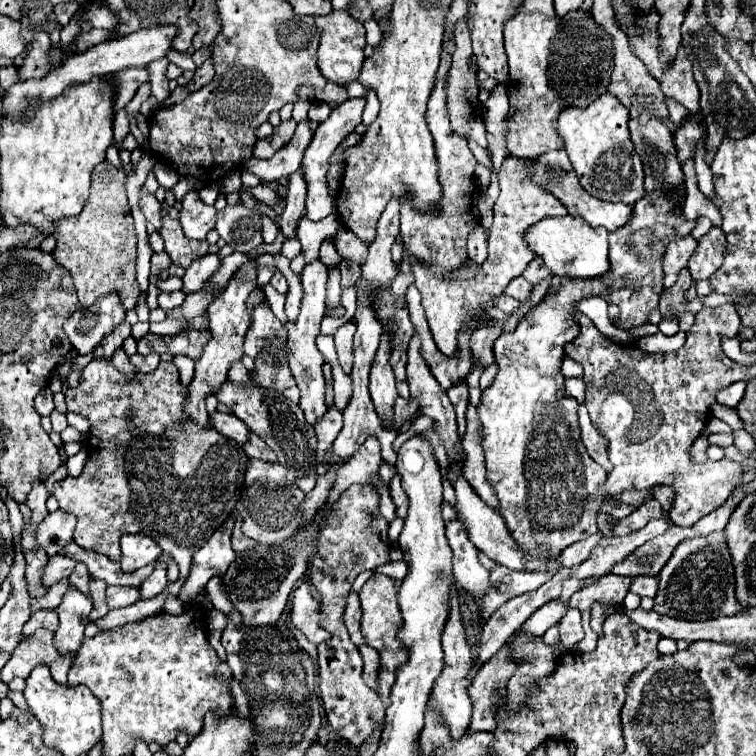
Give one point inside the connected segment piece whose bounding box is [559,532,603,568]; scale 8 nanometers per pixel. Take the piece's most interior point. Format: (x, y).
(579, 552)

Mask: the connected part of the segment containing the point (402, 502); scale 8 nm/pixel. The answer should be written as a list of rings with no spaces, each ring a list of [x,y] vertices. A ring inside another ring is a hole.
[[[399,474],[393,476],[389,486],[391,486],[391,498],[393,498],[393,502],[395,502],[396,506],[396,517],[405,519],[407,516],[409,500],[405,490],[403,490],[401,476],[399,476]],[[395,484],[397,484],[397,490],[395,490]]]

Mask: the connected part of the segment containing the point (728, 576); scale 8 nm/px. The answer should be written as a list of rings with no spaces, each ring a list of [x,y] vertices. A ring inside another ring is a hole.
[[[713,532],[705,538],[693,538],[677,546],[673,558],[659,574],[659,594],[653,610],[681,620],[707,620],[743,610],[733,594],[733,564],[729,548],[723,540],[723,532]]]

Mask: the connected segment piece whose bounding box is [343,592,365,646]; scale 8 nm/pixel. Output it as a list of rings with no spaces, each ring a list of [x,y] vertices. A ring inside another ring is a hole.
[[[351,592],[349,594],[349,600],[347,600],[347,608],[345,608],[345,614],[343,614],[343,622],[349,630],[349,636],[351,636],[351,642],[355,646],[361,646],[365,644],[363,636],[361,636],[361,630],[359,630],[359,622],[361,622],[361,606],[359,606],[359,596],[357,592]]]

